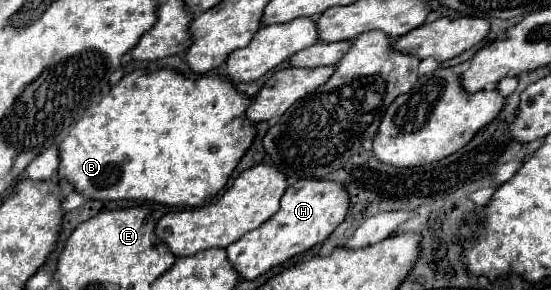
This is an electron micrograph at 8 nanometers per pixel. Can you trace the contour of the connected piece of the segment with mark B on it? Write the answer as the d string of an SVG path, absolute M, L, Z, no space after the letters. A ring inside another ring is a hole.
M171 68L155 72L133 70L101 102L91 104L59 144L57 174L91 200L137 200L183 208L211 204L255 138L255 126L245 120L245 108L249 104L251 100L247 96L219 76L199 76L193 80Z

